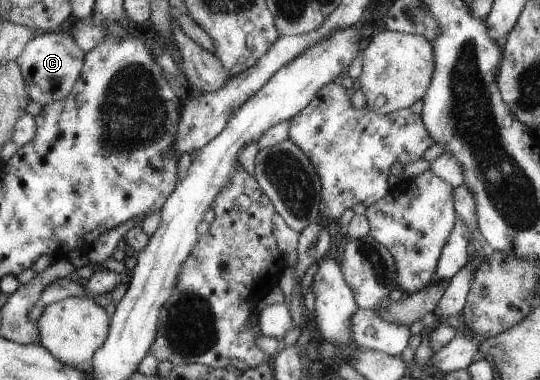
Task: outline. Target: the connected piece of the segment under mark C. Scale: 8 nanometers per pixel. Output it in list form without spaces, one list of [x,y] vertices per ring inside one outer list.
[[[73,28],[58,33],[38,33],[28,41],[23,53],[16,59],[27,77],[28,94],[43,107],[65,99],[81,77],[87,53],[77,43],[72,31]]]

